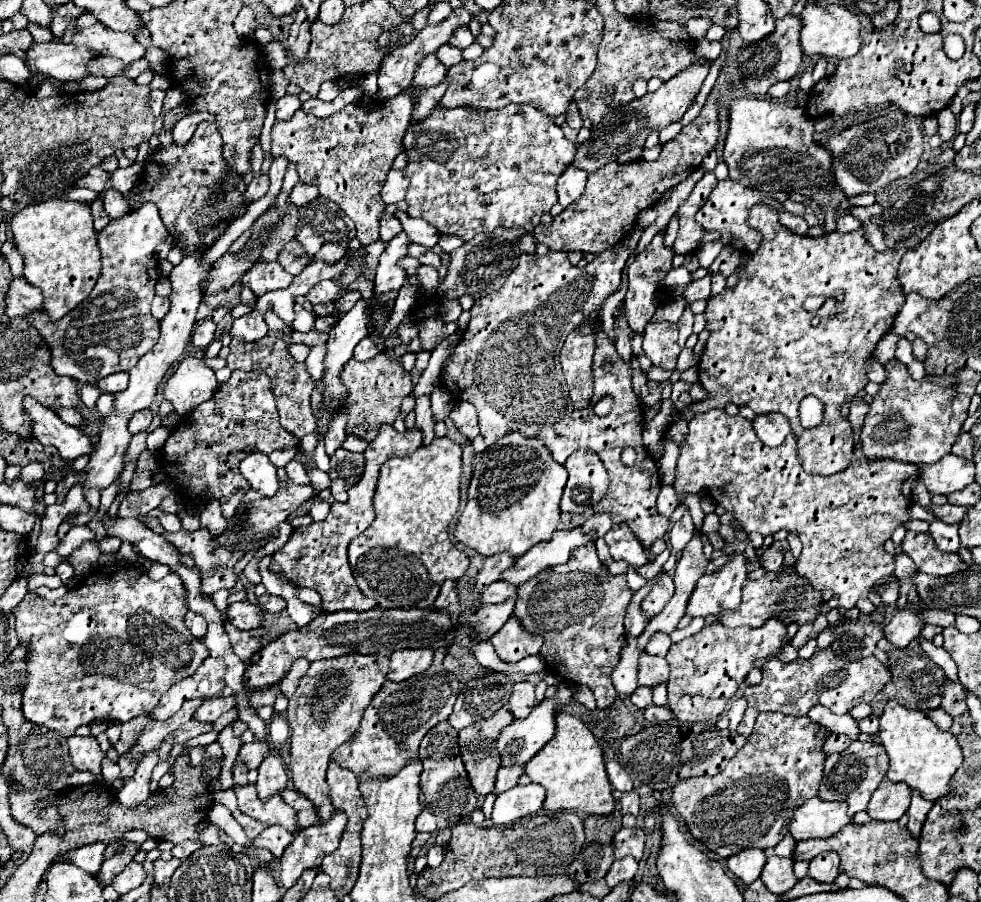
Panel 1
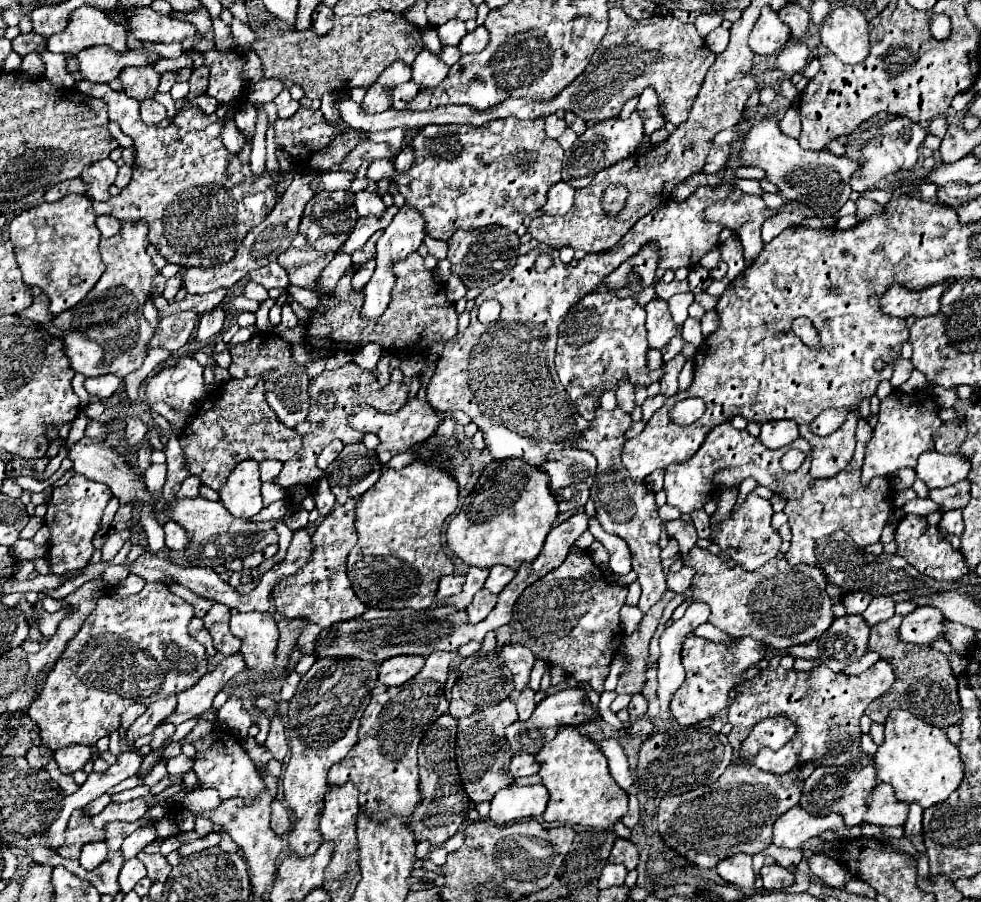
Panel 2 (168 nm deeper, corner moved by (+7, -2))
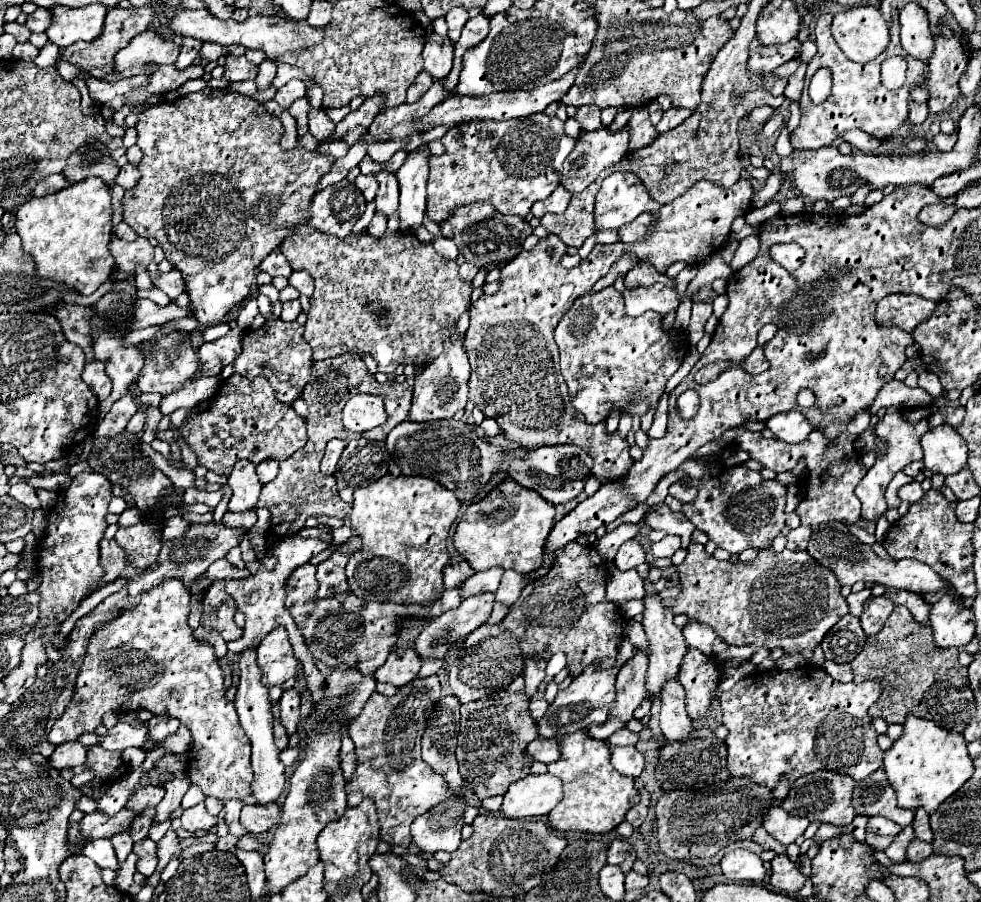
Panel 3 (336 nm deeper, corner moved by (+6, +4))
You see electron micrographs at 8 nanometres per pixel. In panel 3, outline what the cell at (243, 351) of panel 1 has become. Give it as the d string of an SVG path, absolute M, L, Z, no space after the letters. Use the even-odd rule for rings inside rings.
M266 320L258 330L246 330L242 338L242 354L232 364L234 372L246 378L264 376L276 390L276 398L284 404L292 404L304 390L310 380L312 370L312 350L304 340L304 326L298 322L284 320Z

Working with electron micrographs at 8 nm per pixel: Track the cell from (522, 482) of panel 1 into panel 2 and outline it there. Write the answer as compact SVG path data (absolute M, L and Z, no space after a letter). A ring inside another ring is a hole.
M493 460L483 468L481 482L475 490L465 498L459 514L447 526L447 546L455 556L459 556L469 566L497 566L505 564L509 568L519 568L521 562L531 562L539 556L545 536L553 528L557 518L557 502L549 492L549 476L541 472L541 468L529 468L527 474L517 472L515 460Z

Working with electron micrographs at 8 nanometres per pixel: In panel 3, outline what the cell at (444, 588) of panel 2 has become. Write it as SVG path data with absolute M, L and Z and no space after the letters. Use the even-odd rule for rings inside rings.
M466 560L450 564L450 566L444 568L444 586L446 588L456 588L460 582L470 578L472 574L474 574L474 570L468 566Z

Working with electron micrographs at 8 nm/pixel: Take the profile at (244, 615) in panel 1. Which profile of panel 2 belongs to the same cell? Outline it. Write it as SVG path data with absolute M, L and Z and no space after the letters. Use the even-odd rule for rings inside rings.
M239 612L231 616L229 628L243 642L241 656L245 658L245 664L255 668L259 674L269 672L279 638L273 616L269 612Z

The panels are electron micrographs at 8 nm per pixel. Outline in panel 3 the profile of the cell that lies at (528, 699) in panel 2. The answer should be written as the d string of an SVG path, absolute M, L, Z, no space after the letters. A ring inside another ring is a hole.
M536 692L536 694L530 698L530 714L532 714L532 718L534 718L534 720L536 720L536 718L542 718L542 716L546 714L546 710L548 710L548 702L546 702L544 694L542 694L542 692Z

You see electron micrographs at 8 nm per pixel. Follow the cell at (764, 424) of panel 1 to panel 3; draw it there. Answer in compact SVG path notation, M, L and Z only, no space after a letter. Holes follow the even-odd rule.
M782 412L774 418L770 418L766 422L766 426L776 434L778 440L784 440L784 442L804 442L808 438L808 434L814 430L808 422L808 418L802 414L802 412Z

